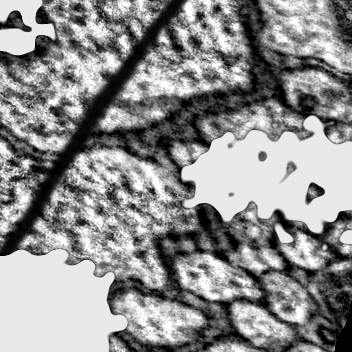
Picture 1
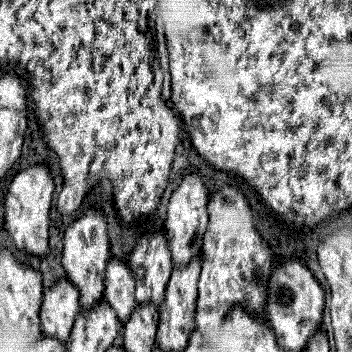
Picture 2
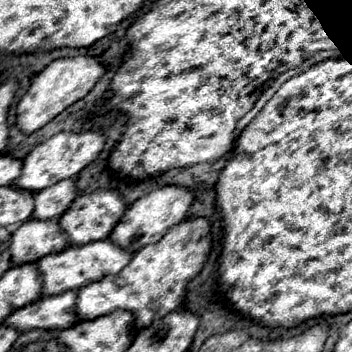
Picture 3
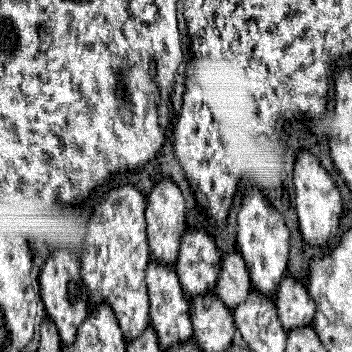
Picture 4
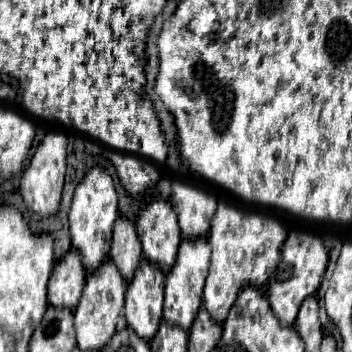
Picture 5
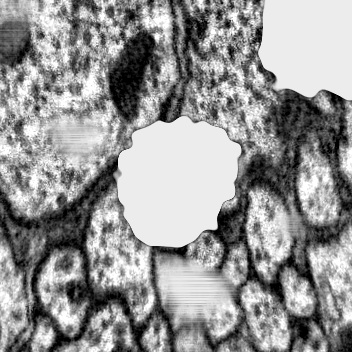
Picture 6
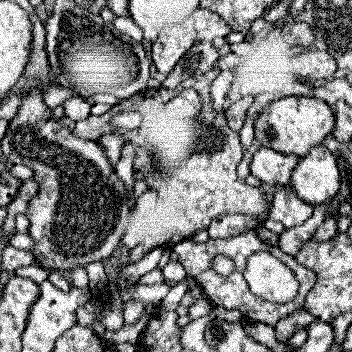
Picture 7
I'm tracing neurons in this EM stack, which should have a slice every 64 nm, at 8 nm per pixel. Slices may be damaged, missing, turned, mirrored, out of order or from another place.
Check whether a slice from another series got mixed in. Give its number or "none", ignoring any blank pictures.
7

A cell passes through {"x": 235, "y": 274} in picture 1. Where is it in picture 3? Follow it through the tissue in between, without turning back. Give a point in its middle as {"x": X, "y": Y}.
{"x": 61, "y": 156}

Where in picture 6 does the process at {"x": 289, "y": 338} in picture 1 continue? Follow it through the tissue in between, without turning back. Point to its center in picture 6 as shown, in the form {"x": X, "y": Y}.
{"x": 297, "y": 294}

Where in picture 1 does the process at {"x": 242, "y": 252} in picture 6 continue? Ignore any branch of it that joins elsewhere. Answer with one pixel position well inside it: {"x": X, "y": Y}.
{"x": 246, "y": 255}

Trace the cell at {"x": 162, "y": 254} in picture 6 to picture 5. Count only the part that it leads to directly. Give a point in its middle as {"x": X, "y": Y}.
{"x": 184, "y": 292}

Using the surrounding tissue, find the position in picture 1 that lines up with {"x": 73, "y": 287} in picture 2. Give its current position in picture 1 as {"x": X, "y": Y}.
{"x": 238, "y": 302}

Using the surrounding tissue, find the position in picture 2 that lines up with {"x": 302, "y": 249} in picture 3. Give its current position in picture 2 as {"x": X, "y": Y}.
{"x": 319, "y": 134}

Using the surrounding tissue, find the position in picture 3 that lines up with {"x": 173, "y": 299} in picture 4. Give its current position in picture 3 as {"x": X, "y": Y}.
{"x": 83, "y": 254}

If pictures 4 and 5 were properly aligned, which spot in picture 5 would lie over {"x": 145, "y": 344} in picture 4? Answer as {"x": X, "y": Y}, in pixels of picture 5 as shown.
{"x": 204, "y": 330}

